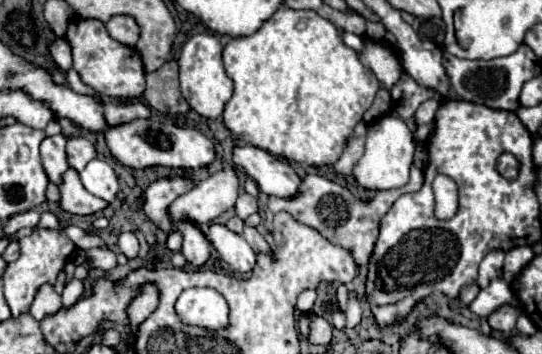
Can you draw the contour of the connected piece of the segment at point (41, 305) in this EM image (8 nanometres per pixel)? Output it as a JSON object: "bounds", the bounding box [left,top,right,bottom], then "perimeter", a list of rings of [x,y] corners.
{"bounds":[31,285,65,321],"perimeter":[[[45,285],[45,287],[39,289],[37,299],[35,299],[33,305],[31,305],[31,315],[33,315],[37,321],[41,321],[41,319],[45,319],[45,317],[49,317],[49,315],[55,315],[55,313],[61,311],[61,309],[65,309],[65,305],[63,305],[63,301],[61,301],[61,295],[57,295],[57,293],[53,291],[53,287]]]}

